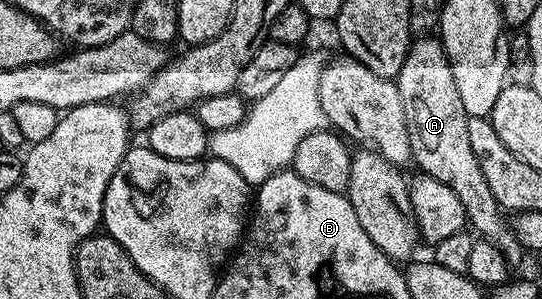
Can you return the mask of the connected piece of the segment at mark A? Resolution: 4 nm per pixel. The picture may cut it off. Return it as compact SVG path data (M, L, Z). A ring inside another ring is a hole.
M428 34L413 39L406 62L402 62L402 70L396 75L395 82L398 94L402 94L402 110L406 110L415 167L420 167L423 175L438 178L442 186L450 186L450 190L454 190L454 194L458 194L462 201L464 218L471 231L498 246L509 265L516 266L522 255L520 243L490 186L486 186L486 178L482 178L482 166L478 166L478 158L474 158L470 133L466 130L468 115L462 106L458 86L454 86L454 70L450 70L446 50L439 39Z

